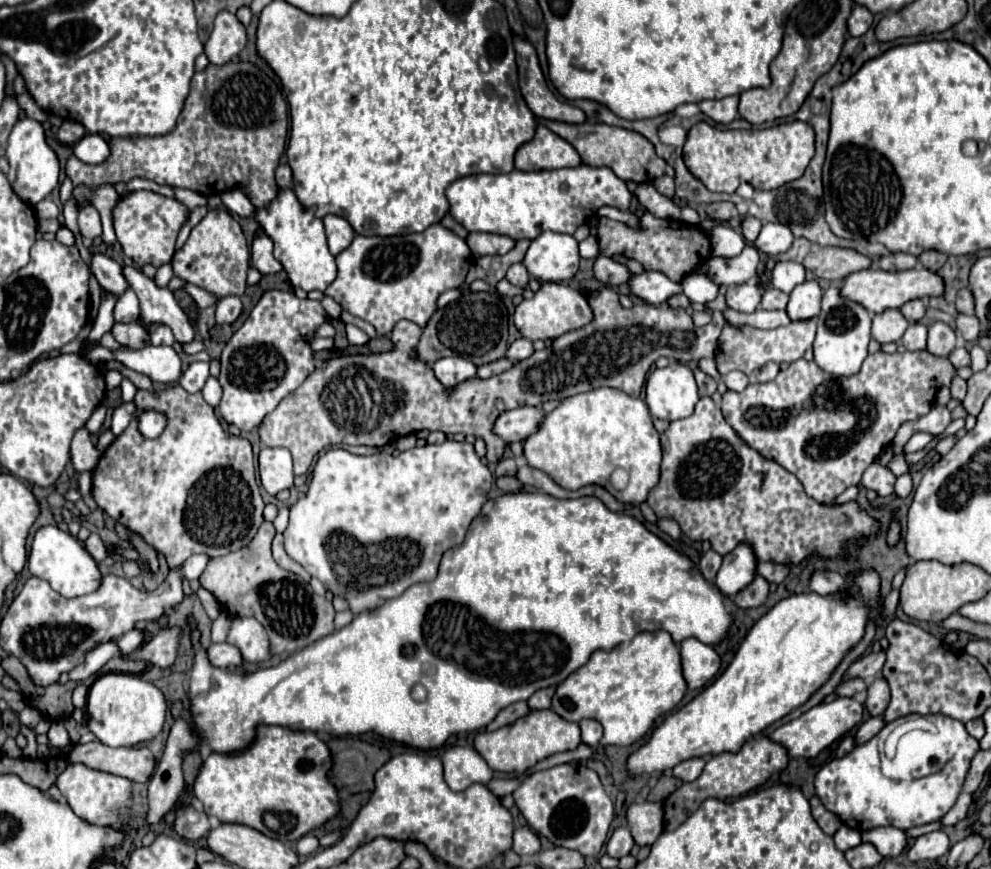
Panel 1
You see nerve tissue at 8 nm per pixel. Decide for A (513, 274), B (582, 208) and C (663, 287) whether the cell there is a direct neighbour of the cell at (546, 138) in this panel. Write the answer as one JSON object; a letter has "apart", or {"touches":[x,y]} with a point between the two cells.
{"A":"apart","B":{"touches":[547,169]},"C":"apart"}

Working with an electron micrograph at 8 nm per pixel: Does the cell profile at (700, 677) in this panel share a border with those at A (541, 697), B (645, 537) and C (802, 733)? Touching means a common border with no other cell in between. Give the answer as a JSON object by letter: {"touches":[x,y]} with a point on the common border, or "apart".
{"A":"apart","B":{"touches":[697,640]},"C":"apart"}

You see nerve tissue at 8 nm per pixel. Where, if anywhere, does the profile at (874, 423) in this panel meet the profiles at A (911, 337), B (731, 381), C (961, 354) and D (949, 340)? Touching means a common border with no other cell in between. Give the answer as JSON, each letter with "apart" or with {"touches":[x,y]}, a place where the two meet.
{"A":{"touches":[915,350]},"B":{"touches":[739,391]},"C":{"touches":[951,363]},"D":{"touches":[935,355]}}

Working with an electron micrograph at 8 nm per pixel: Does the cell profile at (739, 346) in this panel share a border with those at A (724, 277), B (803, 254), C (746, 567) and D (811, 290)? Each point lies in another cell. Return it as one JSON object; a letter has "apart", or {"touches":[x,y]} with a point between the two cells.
{"A":"apart","B":"apart","C":"apart","D":{"touches":[803,319]}}

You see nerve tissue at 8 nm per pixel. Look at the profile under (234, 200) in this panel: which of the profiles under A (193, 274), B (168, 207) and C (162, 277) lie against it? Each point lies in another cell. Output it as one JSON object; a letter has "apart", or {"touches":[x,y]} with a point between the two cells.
{"A":{"touches":[227,210]},"B":"apart","C":"apart"}

